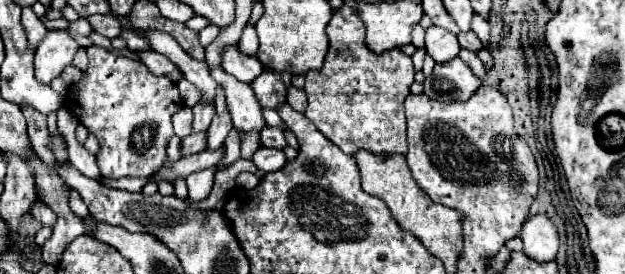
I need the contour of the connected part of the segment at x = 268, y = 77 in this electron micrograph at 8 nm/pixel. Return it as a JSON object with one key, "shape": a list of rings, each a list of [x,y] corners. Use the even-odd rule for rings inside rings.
{"shape":[[[264,70],[258,78],[254,78],[250,82],[250,88],[254,90],[258,102],[266,108],[278,108],[286,100],[286,88],[282,80],[270,70]]]}

